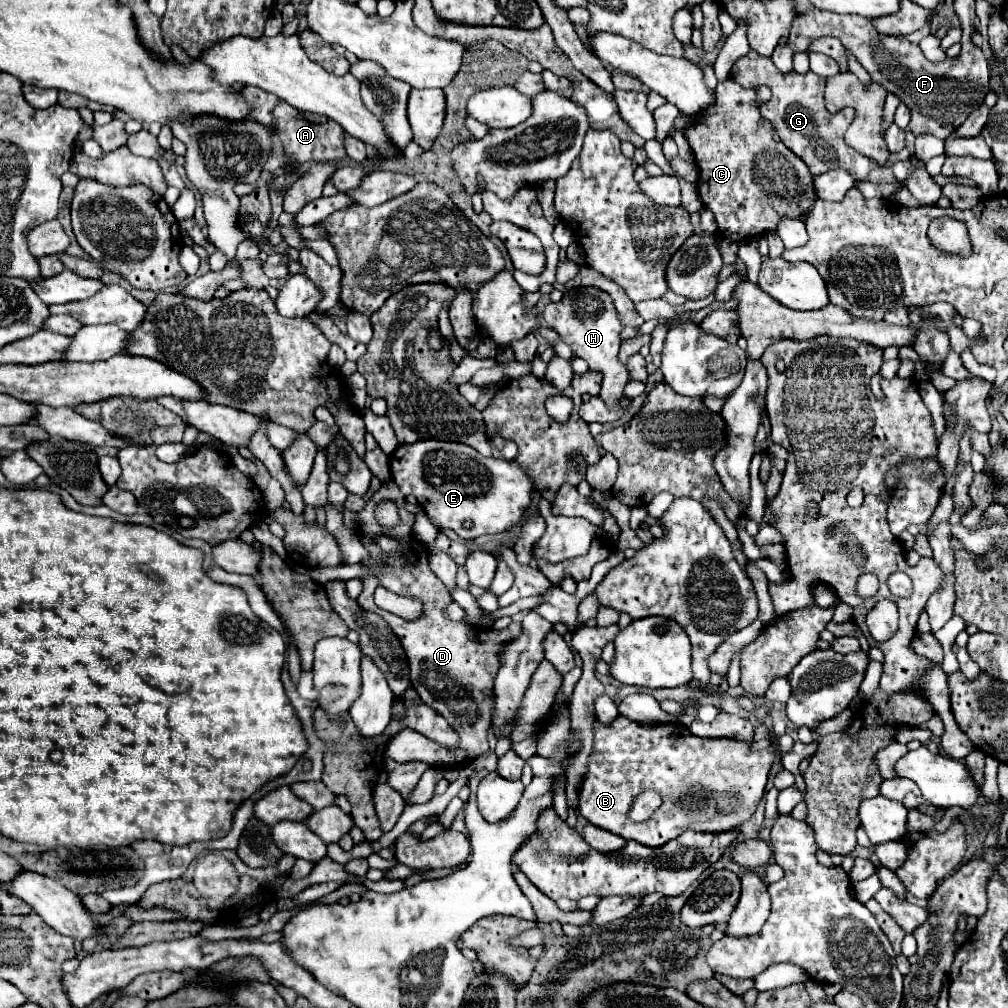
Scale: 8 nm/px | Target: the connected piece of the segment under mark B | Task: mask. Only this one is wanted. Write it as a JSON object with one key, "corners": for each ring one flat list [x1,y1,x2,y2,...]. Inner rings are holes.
{"corners":[[618,715,610,725,602,725,598,719,592,723,594,749,588,755,588,771,578,789,578,813,592,825,612,831,624,839,638,841,648,847,660,847,678,837,686,829,720,833,742,827,756,811,768,781,768,773,776,759,776,747,768,745,762,751,752,751,752,741,738,741,728,737,696,737,682,729,680,723,638,723,624,715],[644,791,656,791,662,797,658,811,646,821,632,821,630,807,634,797]]}

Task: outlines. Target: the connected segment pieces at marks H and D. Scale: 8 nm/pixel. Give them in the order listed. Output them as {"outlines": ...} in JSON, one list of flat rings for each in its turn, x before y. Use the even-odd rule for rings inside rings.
{"outlines":[[[576,287,564,293,562,301,548,303,542,311,542,319,550,329,554,329,560,335,560,339,566,345,570,345,576,357,584,359,592,371,600,371,604,375,600,395,610,407,616,407,616,401,624,395,624,385,630,377,618,359,618,349,622,343,620,333,624,325,620,321,612,297,598,287]],[[394,481,384,483,374,493,374,497,366,503,366,507,358,513,360,541,368,551,368,557,360,563,368,575,362,577,364,591,358,597,358,605,364,611,372,611,372,613,378,613,380,617,384,617,388,627,400,639,402,649,406,651,408,665,410,665,412,687,416,689,416,693,420,695,420,699,426,705,430,705,442,717,446,717,460,733,460,745,458,745,456,753,448,753,448,749,440,747,438,743,406,728,400,733,396,733,386,743,384,757,390,757,394,761,424,761,424,763,434,765,434,767,460,767,460,763,472,761,474,757,478,757,480,753,484,753,488,749,488,739,486,739,486,729,490,725,490,699,488,697,492,693,494,677,496,677,498,667,500,667,500,661,496,659,496,649,500,649,500,645,504,645,504,641,508,641,508,637,516,637,516,633,520,633,520,623,510,623,506,629,494,631,494,629,482,629,482,627,480,629,478,627,468,627,464,623,454,623,448,617,444,617,442,609,452,601,452,597,446,591,446,587,440,585,440,579,432,573,432,569,428,565,428,551,414,537,416,515,406,511,406,507,402,507,400,529,398,531,388,531,388,535,398,539,398,551,394,555,408,559,410,565,394,567,394,565,388,565,384,561,384,557,388,557,390,553,384,553,376,543,374,535,384,533,384,531,380,531,380,527,374,523,374,517,372,517,374,503,378,503,382,499,400,499,402,501,404,495,400,493,400,489,398,489,398,485],[382,567,386,567,386,571,378,573,378,569,382,569],[378,585,390,589,396,595,420,599,422,605,424,605,422,615,418,619,414,619,414,621,408,621,408,619,402,619,402,617,398,617,394,613,378,609,374,605,374,599,372,599,374,589],[414,677,446,677,446,679,440,679,440,681,424,681,422,679,420,683,416,683]]]}

